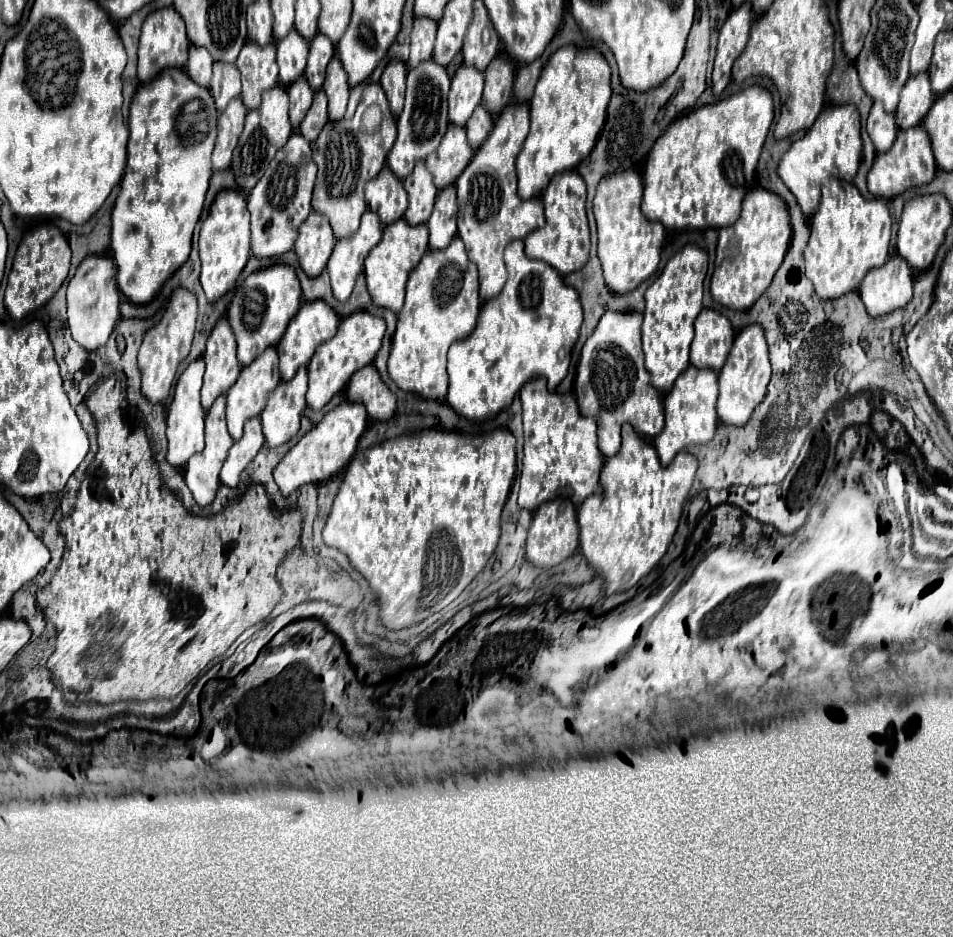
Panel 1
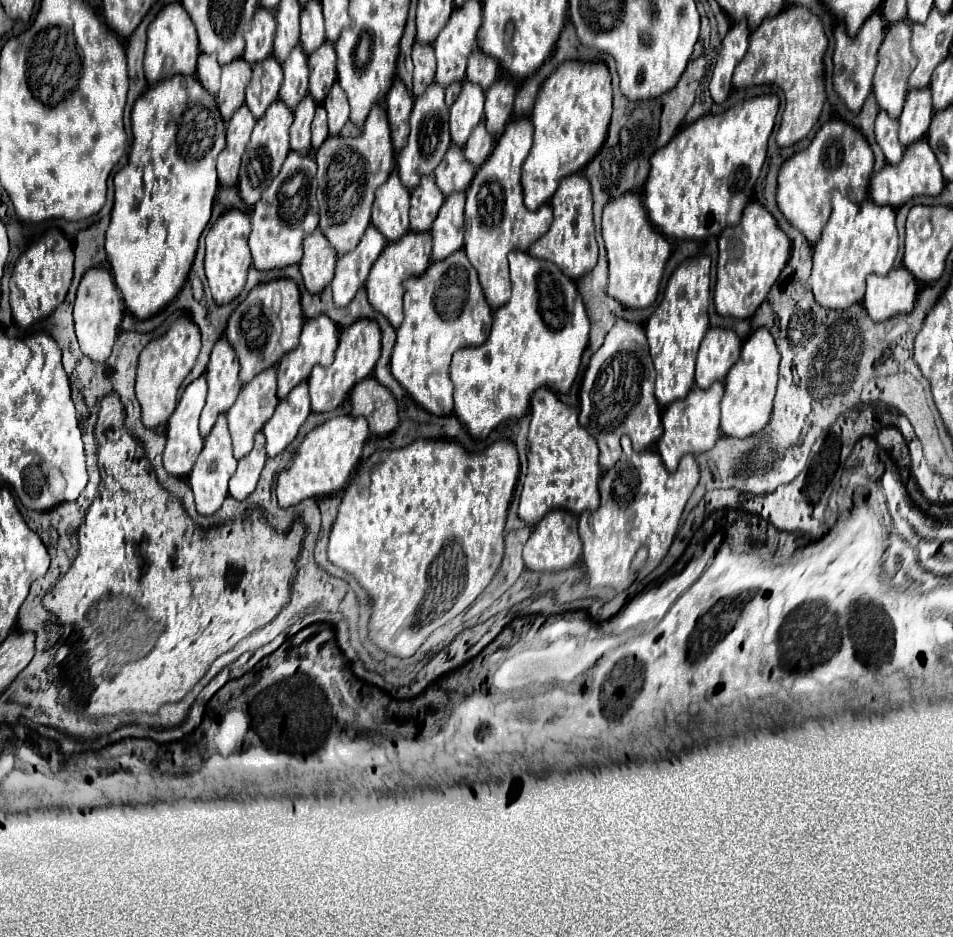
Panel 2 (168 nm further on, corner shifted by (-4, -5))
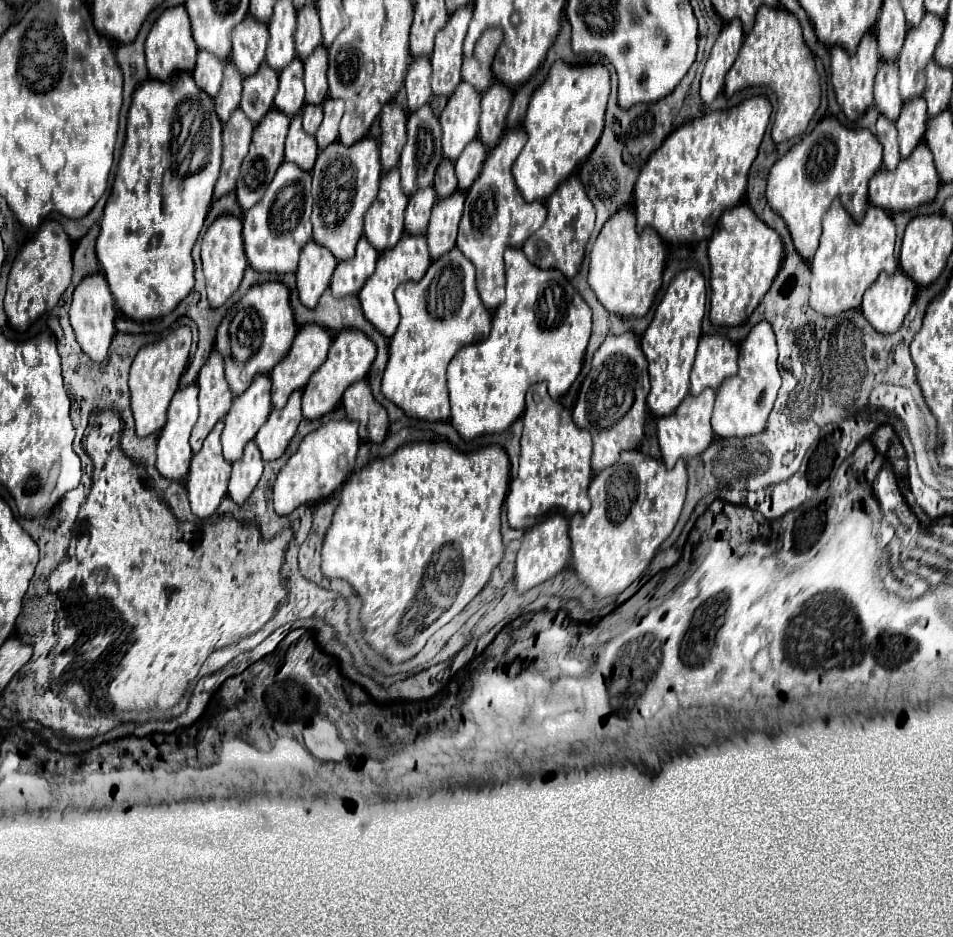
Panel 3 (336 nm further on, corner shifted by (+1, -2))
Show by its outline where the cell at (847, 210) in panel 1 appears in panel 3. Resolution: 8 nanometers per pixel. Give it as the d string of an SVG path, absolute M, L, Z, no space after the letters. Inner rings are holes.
M835 199L829 211L823 217L823 235L815 257L811 259L811 295L809 305L823 315L839 315L861 305L861 297L881 271L893 275L897 263L893 257L895 247L895 225L891 213L869 205L861 221L851 219L851 215L841 207L841 201Z

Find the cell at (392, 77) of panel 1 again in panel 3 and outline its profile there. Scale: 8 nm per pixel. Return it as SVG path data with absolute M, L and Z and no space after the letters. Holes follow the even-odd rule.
M395 101L381 111L381 165L383 171L397 167L407 141L407 113Z

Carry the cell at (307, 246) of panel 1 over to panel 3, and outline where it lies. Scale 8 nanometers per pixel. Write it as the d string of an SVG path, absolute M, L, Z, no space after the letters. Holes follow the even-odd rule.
M313 239L305 243L299 255L297 267L297 289L299 299L305 307L315 307L323 291L327 289L333 269L337 267L337 259L329 249L317 245Z

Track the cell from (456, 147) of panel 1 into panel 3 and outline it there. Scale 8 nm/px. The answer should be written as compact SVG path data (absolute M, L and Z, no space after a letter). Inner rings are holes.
M443 159L441 165L437 167L433 189L439 197L449 197L451 193L457 191L457 177L455 177L455 165L449 159Z

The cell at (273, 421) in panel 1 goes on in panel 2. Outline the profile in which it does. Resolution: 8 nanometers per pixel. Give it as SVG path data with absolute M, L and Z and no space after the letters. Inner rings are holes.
M302 382L288 394L286 400L280 400L274 416L262 428L266 436L266 452L270 458L278 456L298 436L298 430L310 412L308 384Z

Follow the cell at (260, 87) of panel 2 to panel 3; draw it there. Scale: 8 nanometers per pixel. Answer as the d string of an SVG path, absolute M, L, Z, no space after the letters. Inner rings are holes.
M265 63L261 65L261 69L257 69L253 77L245 77L243 81L241 109L255 125L273 107L273 97L277 93L277 77L277 71Z

